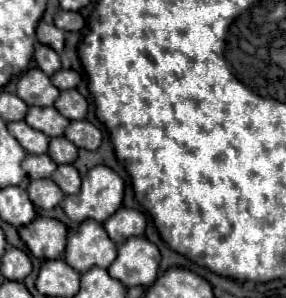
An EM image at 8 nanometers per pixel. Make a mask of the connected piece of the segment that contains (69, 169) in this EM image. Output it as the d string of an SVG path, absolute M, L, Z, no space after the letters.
M66 163L66 165L58 165L58 169L54 171L52 179L56 181L56 185L64 191L64 193L76 193L80 189L80 173L74 165Z

